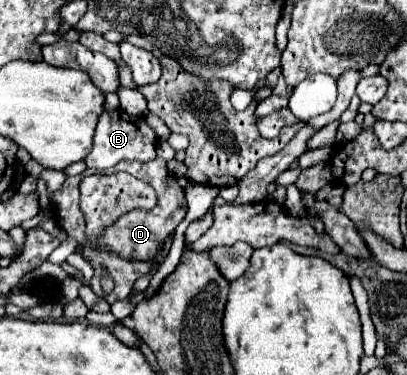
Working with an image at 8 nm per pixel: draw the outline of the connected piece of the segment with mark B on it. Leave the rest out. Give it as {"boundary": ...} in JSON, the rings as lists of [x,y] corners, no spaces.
{"boundary":[[[113,109],[113,111],[103,111],[99,115],[99,123],[95,129],[95,137],[93,137],[93,149],[91,153],[85,157],[85,165],[91,169],[99,169],[99,171],[107,171],[113,165],[121,163],[121,161],[153,161],[155,155],[155,147],[157,147],[157,135],[155,131],[147,125],[147,121],[143,117],[131,117],[121,109]]]}

